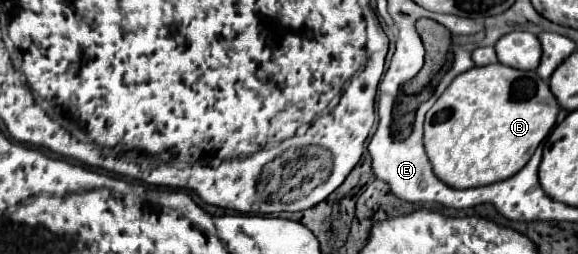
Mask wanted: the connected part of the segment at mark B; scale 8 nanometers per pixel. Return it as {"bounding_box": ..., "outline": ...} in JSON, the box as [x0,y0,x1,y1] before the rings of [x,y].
{"bounding_box":[425,64,559,188],"outline":[[[505,64],[473,66],[471,70],[459,74],[447,90],[439,96],[425,118],[425,150],[433,164],[439,180],[451,188],[475,188],[487,186],[519,172],[527,160],[533,156],[537,146],[555,126],[559,112],[559,102],[549,90],[549,82],[539,78],[537,72],[523,72],[509,68]]]}

